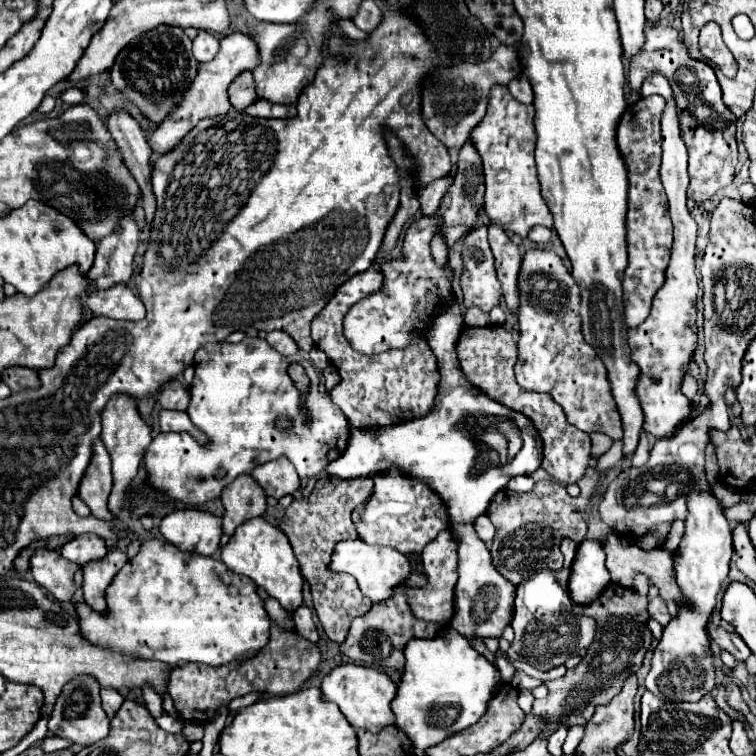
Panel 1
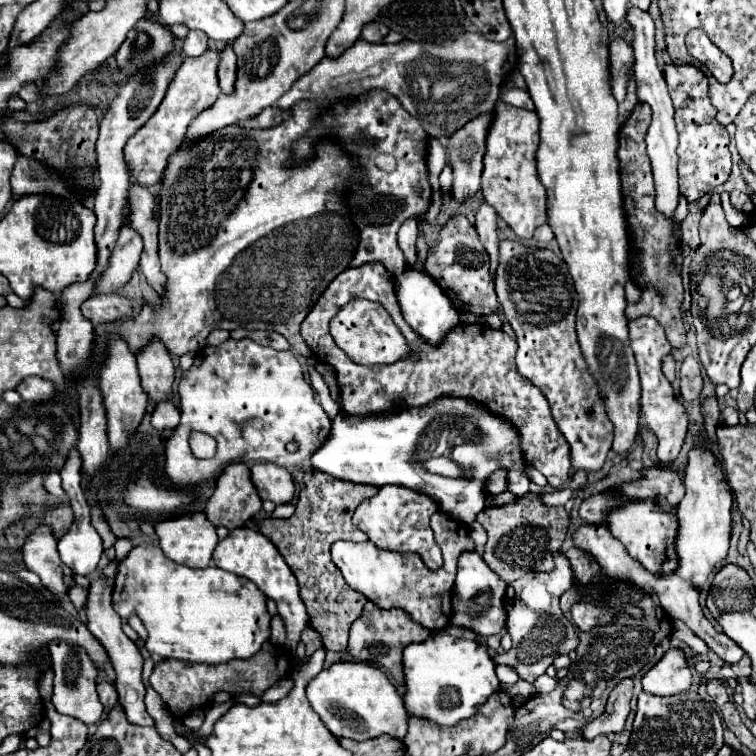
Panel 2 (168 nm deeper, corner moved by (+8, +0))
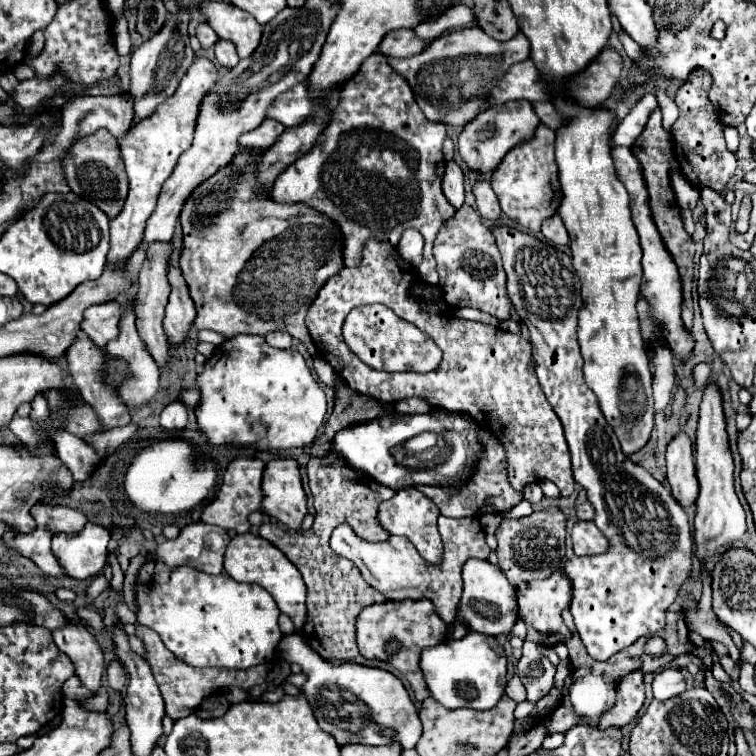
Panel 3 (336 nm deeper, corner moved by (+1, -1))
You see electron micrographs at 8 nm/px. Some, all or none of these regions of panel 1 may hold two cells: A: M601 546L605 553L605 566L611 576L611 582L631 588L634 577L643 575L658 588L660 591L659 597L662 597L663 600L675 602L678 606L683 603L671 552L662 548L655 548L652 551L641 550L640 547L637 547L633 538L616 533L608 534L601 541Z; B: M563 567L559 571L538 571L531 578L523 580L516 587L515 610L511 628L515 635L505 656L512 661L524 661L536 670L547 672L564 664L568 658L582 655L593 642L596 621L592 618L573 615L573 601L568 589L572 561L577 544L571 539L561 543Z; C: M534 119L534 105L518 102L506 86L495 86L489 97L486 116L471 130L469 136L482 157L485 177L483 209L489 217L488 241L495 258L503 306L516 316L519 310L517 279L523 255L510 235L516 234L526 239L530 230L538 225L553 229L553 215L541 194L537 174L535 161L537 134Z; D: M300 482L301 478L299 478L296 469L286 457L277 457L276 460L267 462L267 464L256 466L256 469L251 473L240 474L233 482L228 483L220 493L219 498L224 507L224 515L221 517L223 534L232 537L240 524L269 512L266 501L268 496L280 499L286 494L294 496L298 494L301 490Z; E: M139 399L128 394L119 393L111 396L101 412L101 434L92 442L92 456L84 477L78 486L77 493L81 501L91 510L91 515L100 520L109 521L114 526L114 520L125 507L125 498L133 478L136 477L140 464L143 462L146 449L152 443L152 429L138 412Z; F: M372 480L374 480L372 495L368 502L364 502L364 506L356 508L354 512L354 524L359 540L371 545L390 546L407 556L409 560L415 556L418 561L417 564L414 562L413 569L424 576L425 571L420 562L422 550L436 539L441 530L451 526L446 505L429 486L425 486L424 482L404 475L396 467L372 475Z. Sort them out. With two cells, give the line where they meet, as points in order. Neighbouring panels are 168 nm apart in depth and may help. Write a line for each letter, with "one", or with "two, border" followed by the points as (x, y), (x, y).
A: one
B: one
C: two, border (489, 223), (501, 225), (510, 234)
D: two, border (251, 473), (250, 475), (263, 490), (266, 497)
E: two, border (98, 437), (107, 449), (110, 458), (112, 486), (107, 499), (107, 507), (116, 515)
F: one

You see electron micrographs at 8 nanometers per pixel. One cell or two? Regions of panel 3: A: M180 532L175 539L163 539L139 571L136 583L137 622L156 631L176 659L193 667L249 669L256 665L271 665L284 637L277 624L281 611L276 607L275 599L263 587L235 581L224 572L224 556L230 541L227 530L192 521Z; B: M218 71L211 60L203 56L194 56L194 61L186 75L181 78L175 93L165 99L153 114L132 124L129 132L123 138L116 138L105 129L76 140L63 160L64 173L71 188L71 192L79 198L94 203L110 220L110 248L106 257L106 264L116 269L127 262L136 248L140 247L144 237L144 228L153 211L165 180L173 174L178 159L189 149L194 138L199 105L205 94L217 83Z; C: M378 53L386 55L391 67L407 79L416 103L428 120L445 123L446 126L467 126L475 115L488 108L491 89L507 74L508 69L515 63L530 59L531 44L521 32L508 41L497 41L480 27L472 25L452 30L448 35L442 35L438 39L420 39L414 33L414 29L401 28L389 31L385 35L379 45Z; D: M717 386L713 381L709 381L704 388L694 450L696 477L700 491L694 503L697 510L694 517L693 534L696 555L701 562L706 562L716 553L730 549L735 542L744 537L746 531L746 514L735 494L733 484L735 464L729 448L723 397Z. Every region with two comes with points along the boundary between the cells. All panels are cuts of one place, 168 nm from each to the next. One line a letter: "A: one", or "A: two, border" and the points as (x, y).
A: two, border (152, 551), (170, 568), (187, 565), (210, 574), (223, 572)
B: two, border (119, 139), (119, 151), (127, 176), (128, 189), (122, 208), (117, 216), (110, 220)
C: two, border (432, 39), (421, 51), (415, 54), (405, 57), (391, 56), (388, 58)
D: one

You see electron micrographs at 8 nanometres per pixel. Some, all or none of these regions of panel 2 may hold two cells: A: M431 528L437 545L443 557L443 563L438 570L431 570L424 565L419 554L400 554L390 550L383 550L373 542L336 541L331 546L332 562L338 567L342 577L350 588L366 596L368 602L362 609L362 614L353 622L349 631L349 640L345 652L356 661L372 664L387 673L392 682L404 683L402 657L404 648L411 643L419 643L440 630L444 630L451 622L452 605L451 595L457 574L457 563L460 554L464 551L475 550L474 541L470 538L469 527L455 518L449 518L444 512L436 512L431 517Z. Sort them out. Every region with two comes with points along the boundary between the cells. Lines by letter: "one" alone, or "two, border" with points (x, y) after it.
A: two, border (368, 601), (371, 600), (385, 608), (398, 607), (431, 633)

